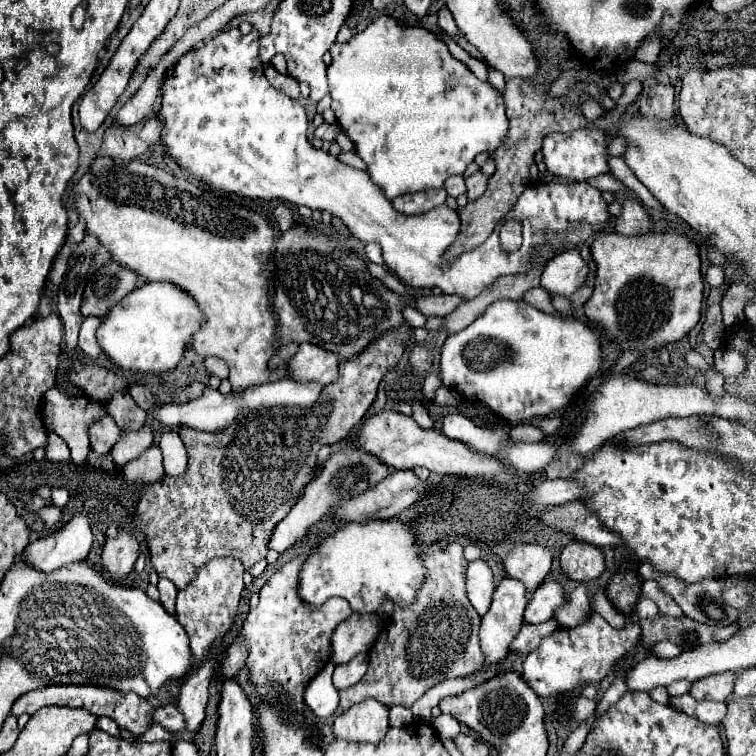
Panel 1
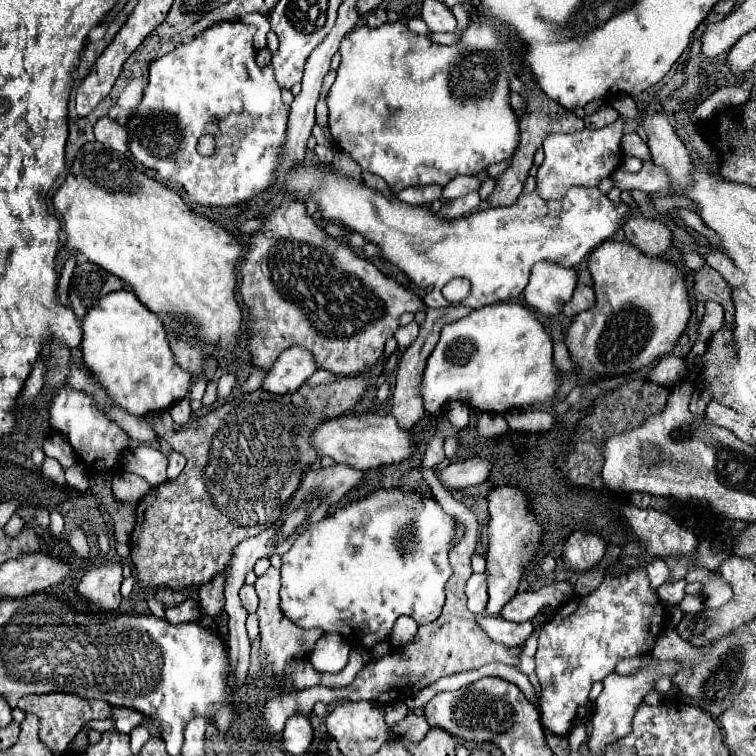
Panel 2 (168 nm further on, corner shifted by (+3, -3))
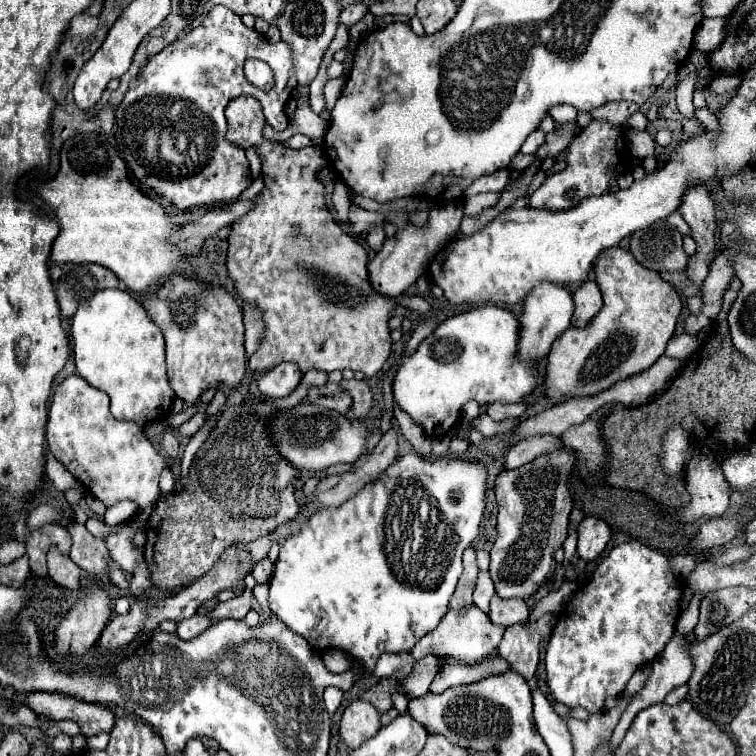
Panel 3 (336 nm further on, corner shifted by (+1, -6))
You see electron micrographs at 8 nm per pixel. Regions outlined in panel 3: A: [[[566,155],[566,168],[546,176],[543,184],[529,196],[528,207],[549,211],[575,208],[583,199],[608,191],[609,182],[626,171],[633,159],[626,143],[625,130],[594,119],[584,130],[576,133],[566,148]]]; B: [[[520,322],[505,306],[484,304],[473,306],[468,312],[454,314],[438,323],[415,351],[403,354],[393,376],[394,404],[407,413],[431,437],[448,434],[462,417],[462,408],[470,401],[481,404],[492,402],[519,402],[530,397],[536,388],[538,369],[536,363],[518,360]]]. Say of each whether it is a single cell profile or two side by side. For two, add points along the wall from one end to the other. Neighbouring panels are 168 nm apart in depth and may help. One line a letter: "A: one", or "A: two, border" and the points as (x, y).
A: one
B: one

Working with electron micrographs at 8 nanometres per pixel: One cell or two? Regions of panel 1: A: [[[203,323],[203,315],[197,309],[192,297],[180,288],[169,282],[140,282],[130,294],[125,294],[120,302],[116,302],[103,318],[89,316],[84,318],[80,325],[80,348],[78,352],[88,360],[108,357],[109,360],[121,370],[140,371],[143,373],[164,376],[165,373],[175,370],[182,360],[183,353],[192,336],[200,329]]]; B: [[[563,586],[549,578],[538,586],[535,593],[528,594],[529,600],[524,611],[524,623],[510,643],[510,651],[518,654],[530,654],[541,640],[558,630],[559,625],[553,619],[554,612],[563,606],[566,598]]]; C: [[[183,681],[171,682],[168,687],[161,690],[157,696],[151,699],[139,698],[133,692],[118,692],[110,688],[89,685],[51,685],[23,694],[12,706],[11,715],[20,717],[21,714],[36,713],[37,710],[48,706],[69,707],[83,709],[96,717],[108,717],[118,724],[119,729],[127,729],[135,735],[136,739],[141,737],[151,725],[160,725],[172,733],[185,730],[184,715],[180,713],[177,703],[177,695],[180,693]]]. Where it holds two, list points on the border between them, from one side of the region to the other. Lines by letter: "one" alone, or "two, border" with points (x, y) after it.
A: two, border (101, 319), (95, 329), (95, 340), (104, 355)
B: two, border (552, 619), (545, 619), (536, 623), (524, 622)
C: two, border (175, 703), (158, 705), (150, 714), (149, 720), (151, 724)

